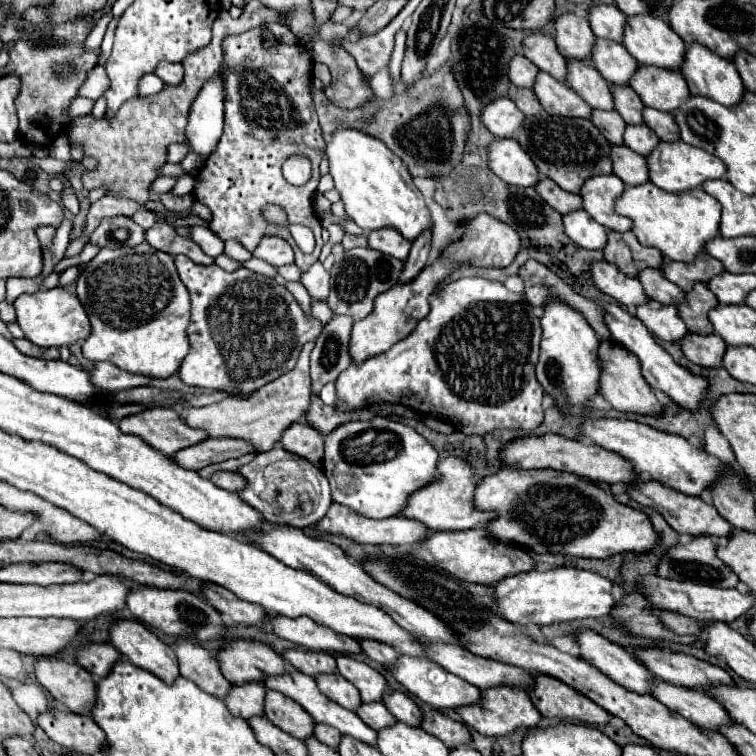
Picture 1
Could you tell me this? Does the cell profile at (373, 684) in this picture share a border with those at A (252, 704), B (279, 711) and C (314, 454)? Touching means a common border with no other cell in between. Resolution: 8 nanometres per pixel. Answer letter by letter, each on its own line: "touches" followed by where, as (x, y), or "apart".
A: apart
B: apart
C: apart

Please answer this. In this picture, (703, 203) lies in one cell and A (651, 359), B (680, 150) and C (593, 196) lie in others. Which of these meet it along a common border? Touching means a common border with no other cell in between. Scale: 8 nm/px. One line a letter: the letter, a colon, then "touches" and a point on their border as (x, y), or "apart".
A: apart
B: touches (672, 192)
C: touches (620, 213)

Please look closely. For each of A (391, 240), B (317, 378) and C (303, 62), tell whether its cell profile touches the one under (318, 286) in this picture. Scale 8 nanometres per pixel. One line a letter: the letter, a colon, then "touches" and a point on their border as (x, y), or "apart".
A: apart
B: apart
C: touches (310, 266)

